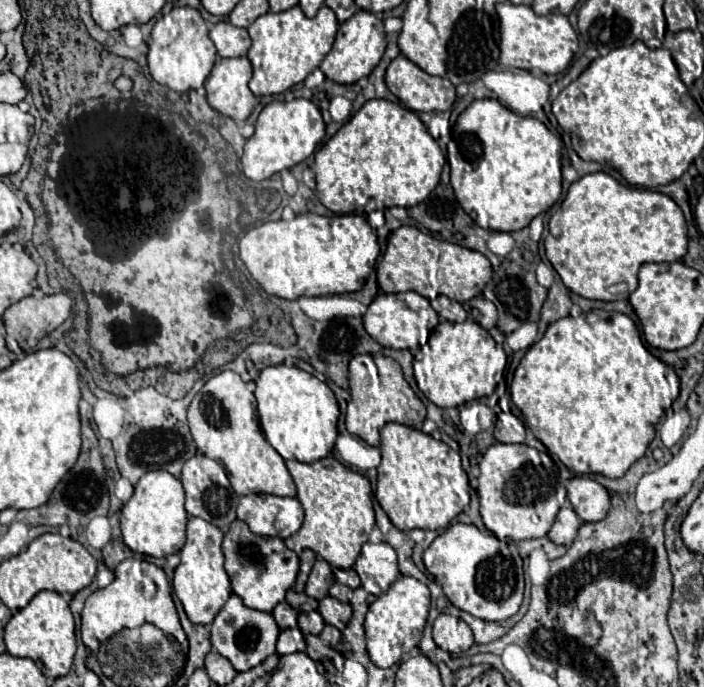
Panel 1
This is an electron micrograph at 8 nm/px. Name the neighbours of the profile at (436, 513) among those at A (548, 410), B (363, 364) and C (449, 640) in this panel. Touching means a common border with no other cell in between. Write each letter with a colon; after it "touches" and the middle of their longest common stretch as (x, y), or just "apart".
A: apart
B: touches (396, 422)
C: apart

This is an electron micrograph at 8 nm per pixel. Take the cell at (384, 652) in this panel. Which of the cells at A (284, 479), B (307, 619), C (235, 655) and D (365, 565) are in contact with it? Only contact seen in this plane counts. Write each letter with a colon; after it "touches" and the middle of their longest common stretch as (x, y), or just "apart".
A: apart
B: apart
C: apart
D: touches (388, 587)

